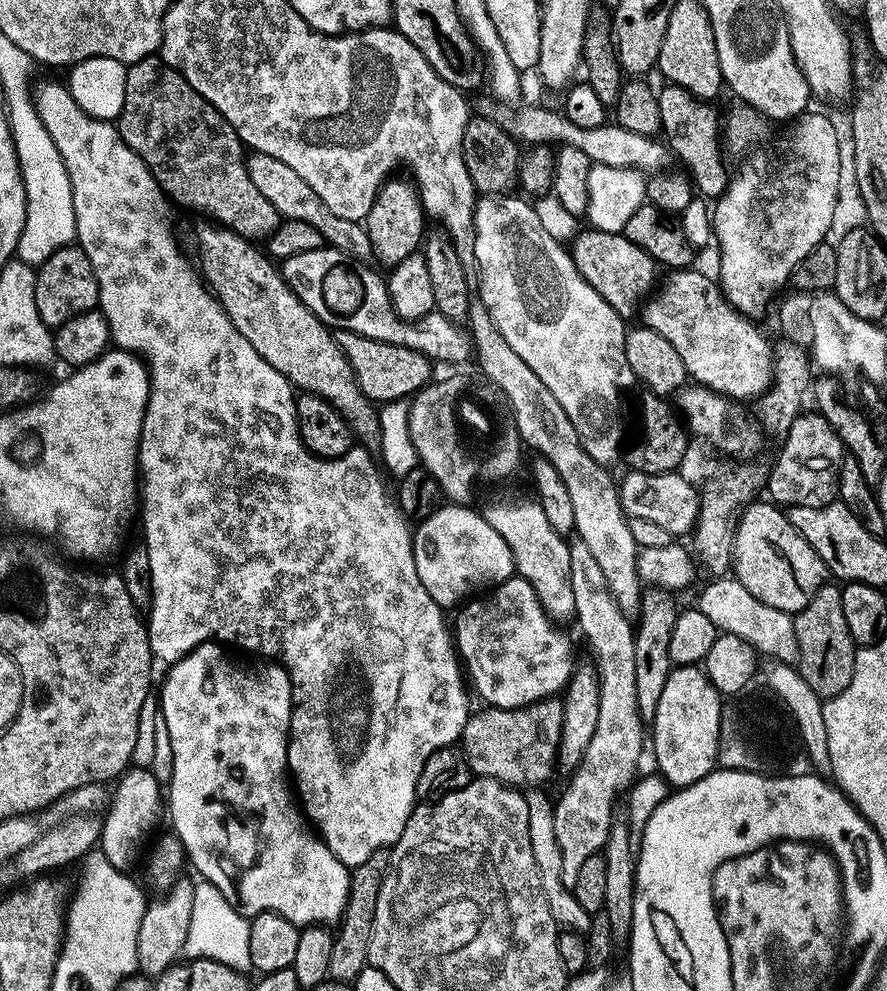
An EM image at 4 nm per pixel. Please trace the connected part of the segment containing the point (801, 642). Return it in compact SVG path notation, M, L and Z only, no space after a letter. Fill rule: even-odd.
M826 582L813 594L802 611L795 613L794 634L798 638L798 669L810 689L823 701L832 700L854 678L856 639L846 626L846 614L842 614L842 594L835 583Z

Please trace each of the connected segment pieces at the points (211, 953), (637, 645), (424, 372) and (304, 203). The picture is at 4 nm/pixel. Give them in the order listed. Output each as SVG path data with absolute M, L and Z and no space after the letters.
M200 882L194 887L194 910L190 910L190 934L187 955L194 960L213 960L247 973L250 962L250 920L235 904L231 904L210 883Z
M652 586L640 598L640 624L638 620L634 628L634 694L638 698L640 717L645 722L651 722L654 718L658 710L658 698L662 698L666 678L674 667L670 662L670 634L674 630L678 605L672 601L672 596L669 589Z
M337 331L335 337L341 351L348 357L358 386L367 394L369 400L377 405L403 401L420 392L433 379L433 361L429 360L423 352L416 352L413 348L403 348L397 344L378 342L353 332Z
M261 152L251 153L245 164L254 186L261 191L262 196L274 206L283 219L298 220L314 226L327 245L354 256L362 262L371 257L367 229L359 221L340 218L330 211L318 194L314 193L313 188L303 182L302 178L298 178L298 174L290 169L290 166Z

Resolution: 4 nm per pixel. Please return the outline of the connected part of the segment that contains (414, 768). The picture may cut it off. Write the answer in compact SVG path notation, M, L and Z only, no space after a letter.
M63 83L44 84L37 92L35 89L34 103L38 118L42 118L42 126L46 126L46 134L50 134L54 146L58 146L58 154L70 178L76 215L76 240L86 258L90 258L90 266L94 266L100 287L98 311L109 324L111 343L121 352L139 356L148 366L148 405L140 435L138 476L142 481L142 546L150 554L152 607L146 612L150 650L159 663L161 660L164 666L171 666L200 644L233 644L256 656L264 655L260 657L278 662L281 668L288 671L293 706L292 731L288 734L288 770L294 781L295 795L302 805L303 815L314 825L325 846L349 870L357 868L366 862L366 858L370 858L370 854L391 849L398 842L407 819L418 804L418 774L422 774L426 758L430 758L434 750L455 745L461 739L461 732L470 715L469 693L462 677L462 666L458 661L449 621L448 624L444 621L445 609L436 604L418 578L413 529L393 493L388 493L380 477L381 469L376 460L372 461L373 453L369 449L354 446L346 454L326 460L309 452L302 443L296 425L296 396L292 383L278 374L278 370L274 370L274 366L270 366L270 362L266 362L266 358L262 358L258 350L254 350L254 346L250 346L250 342L238 334L234 322L230 322L226 310L222 310L193 261L184 257L168 225L169 199L153 178L146 162L142 162L142 158L138 158L138 154L126 146L119 127L86 114L78 102L74 102Z

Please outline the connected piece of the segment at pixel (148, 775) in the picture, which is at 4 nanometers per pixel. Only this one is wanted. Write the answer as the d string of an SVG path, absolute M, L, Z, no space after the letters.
M129 767L128 771L119 777L116 786L116 792L114 788L110 796L110 805L106 810L108 817L103 817L102 820L98 848L104 852L111 866L122 873L127 873L135 866L140 851L142 856L150 837L157 831L156 823L160 820L160 812L162 816L165 811L166 800L162 795L162 786L147 768Z

